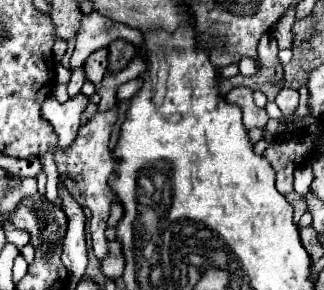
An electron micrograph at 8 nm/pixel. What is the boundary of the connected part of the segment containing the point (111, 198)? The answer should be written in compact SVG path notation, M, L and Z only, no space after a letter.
M114 104L110 110L96 114L80 126L80 132L76 134L76 140L68 148L56 148L54 150L54 160L58 166L58 176L64 180L64 186L68 188L70 196L86 210L90 210L92 220L90 220L90 236L92 236L92 250L100 262L104 262L110 256L108 250L108 238L106 238L106 226L108 226L108 216L110 216L110 206L118 200L116 192L110 186L110 176L116 176L118 168L118 158L114 158L114 152L110 148L110 134L112 126L118 120L118 106Z

